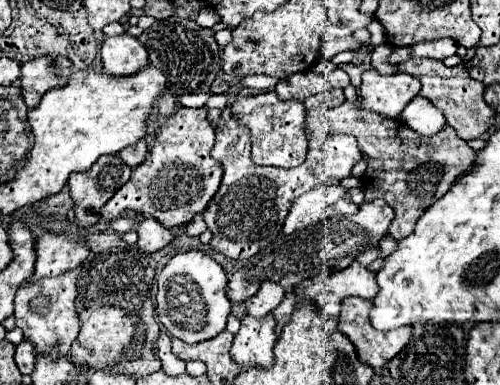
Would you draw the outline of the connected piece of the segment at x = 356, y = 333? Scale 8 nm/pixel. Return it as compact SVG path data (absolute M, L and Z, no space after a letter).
M346 298L342 302L342 312L338 316L338 332L342 332L356 348L360 362L372 366L372 368L382 368L388 360L392 360L410 340L412 336L412 328L406 330L394 330L394 332L378 332L370 326L368 314L370 314L372 302L370 300L362 300L362 298Z

